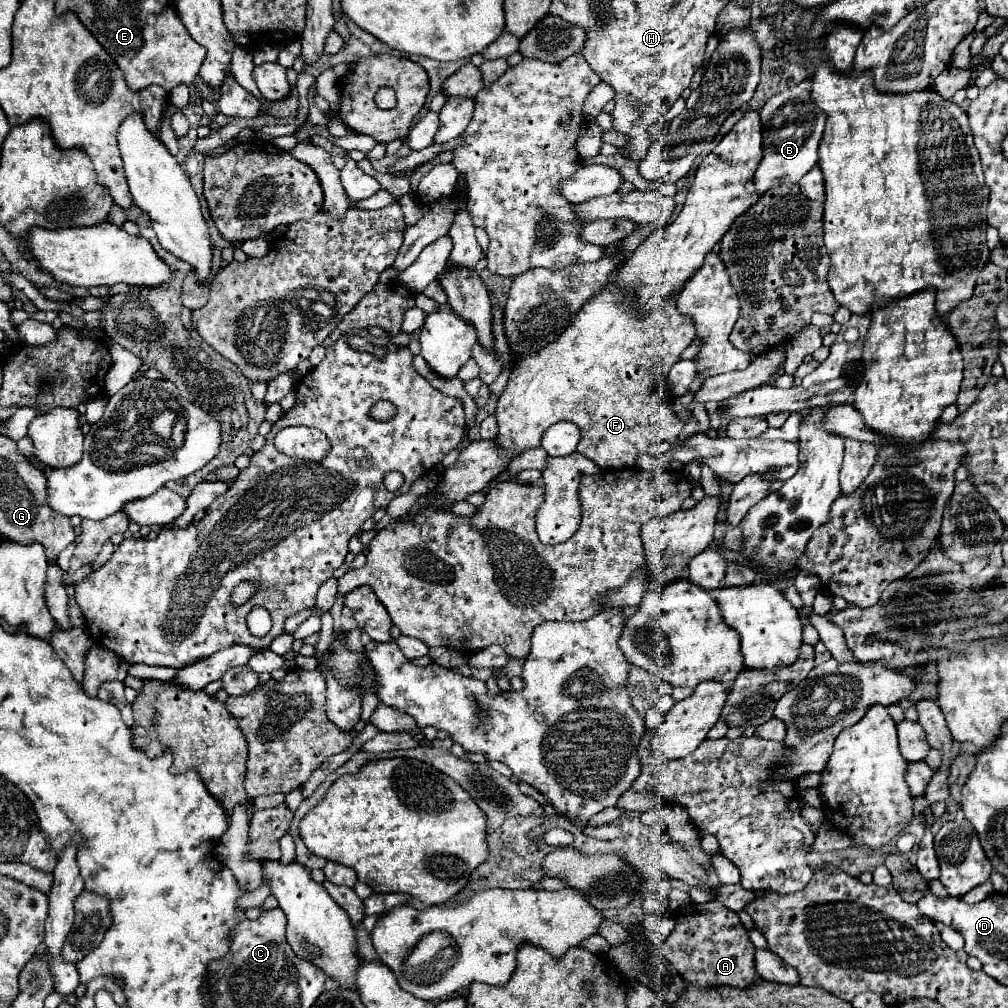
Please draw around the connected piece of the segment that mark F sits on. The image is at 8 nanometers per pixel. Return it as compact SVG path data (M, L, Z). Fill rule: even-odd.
M609 283L599 295L595 295L573 327L563 331L563 337L555 345L547 345L543 353L517 361L511 369L511 379L501 393L495 409L497 419L497 443L507 451L507 457L515 459L521 453L539 447L547 427L559 421L571 421L581 429L581 441L577 453L585 455L601 469L627 469L635 465L639 453L645 453L653 443L661 441L661 433L679 419L671 413L671 389L667 387L669 369L679 361L679 355L691 345L695 329L687 317L675 311L675 297L671 297L663 311L643 315L637 311L633 297L623 295L617 285Z

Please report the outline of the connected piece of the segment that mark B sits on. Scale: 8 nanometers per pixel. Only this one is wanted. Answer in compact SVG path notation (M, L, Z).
M807 81L773 95L759 111L763 129L763 161L755 173L753 185L761 193L777 183L797 183L815 163L819 141L825 131L825 113L811 101Z

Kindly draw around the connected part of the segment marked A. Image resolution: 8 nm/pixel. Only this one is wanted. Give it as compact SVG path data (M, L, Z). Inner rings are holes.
M719 901L703 905L687 905L675 917L677 925L661 947L661 955L679 971L679 975L703 989L707 987L739 987L753 985L759 975L755 971L755 947L743 927L739 915Z

